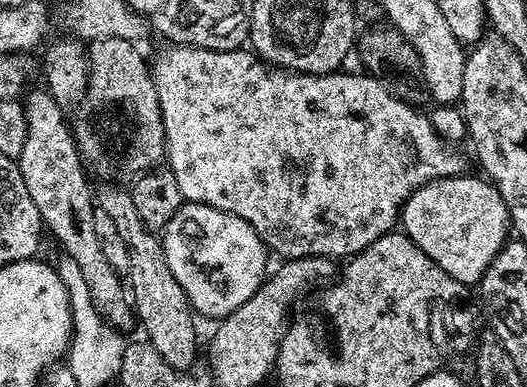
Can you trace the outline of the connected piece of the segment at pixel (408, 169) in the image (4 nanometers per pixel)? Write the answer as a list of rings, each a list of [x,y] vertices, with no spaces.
[[[190,45],[165,48],[169,49],[163,50],[151,61],[151,72],[163,119],[167,165],[175,175],[175,183],[179,183],[182,198],[186,202],[210,205],[243,219],[261,236],[261,242],[272,252],[274,249],[281,259],[294,261],[300,257],[351,258],[371,247],[375,239],[390,232],[398,224],[406,199],[419,187],[423,187],[428,181],[438,181],[441,177],[460,177],[466,172],[464,155],[437,133],[430,118],[425,113],[423,115],[419,110],[413,109],[417,107],[398,94],[397,98],[391,90],[384,89],[377,82],[380,80],[376,76],[366,75],[364,72],[361,74],[338,71],[316,77],[310,73],[270,71],[256,53],[245,47],[227,51],[196,49]]]

